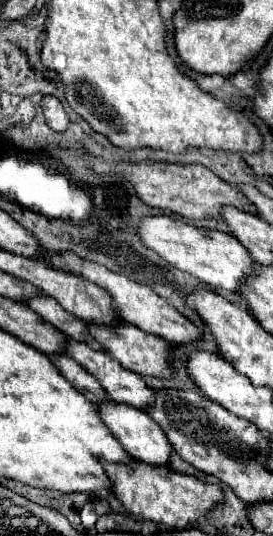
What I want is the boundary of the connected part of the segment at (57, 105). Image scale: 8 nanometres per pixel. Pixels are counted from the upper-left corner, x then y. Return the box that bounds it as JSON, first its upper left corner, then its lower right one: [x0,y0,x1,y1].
[40,95,68,131]

